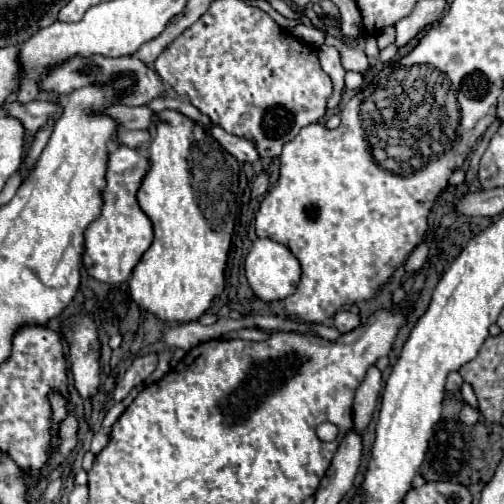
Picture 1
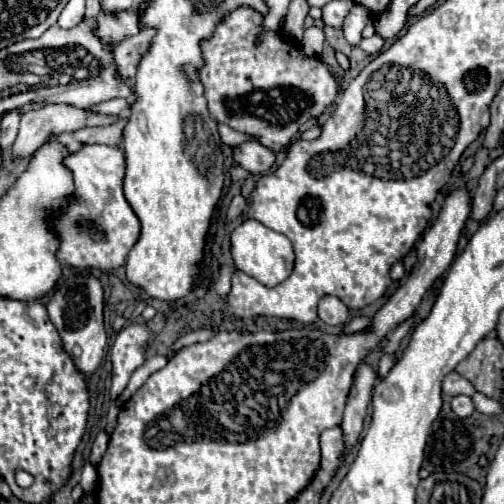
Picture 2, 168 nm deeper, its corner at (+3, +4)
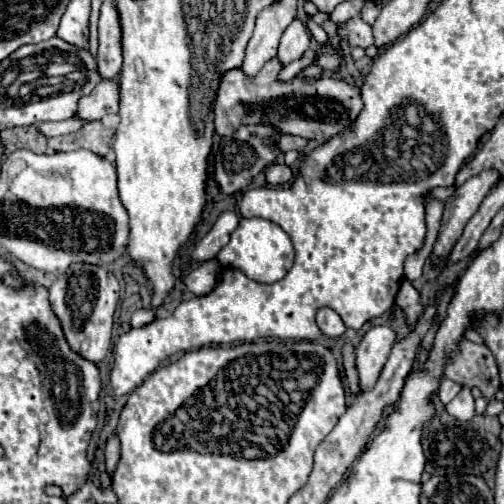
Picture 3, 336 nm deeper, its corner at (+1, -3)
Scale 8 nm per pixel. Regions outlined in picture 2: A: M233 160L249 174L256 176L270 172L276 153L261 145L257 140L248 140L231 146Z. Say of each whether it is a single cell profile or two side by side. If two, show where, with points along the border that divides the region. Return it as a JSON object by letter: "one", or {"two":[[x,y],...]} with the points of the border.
{"A":"one"}

